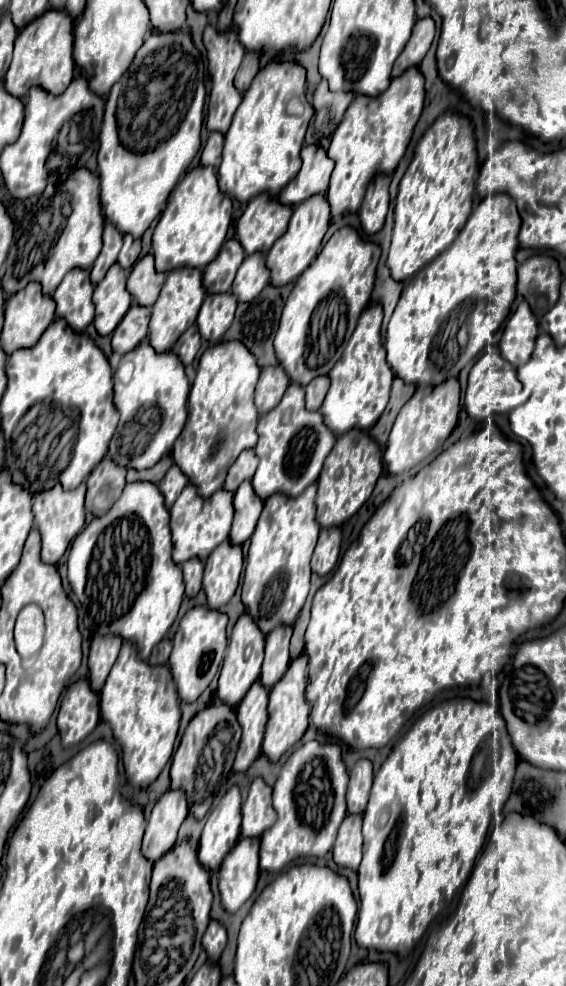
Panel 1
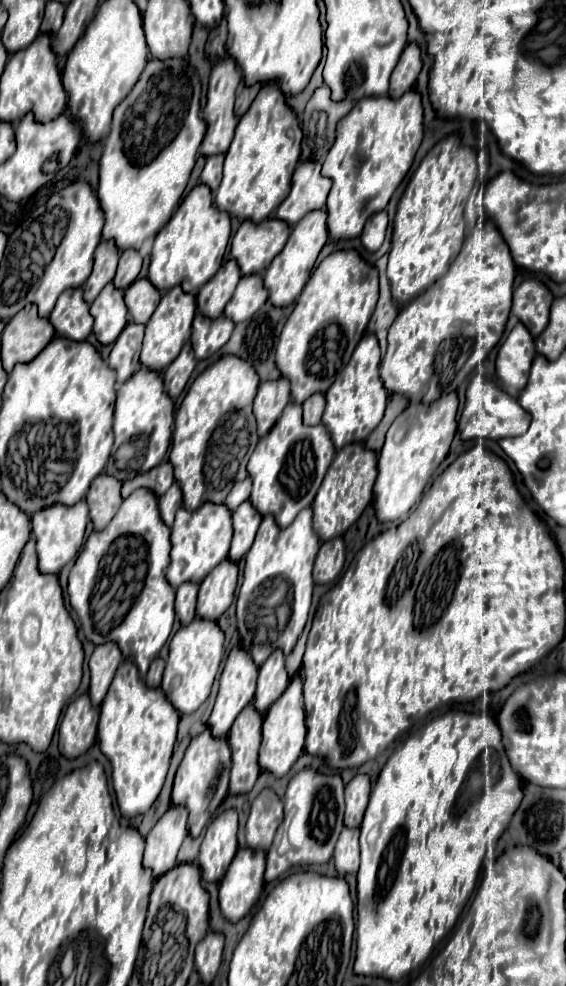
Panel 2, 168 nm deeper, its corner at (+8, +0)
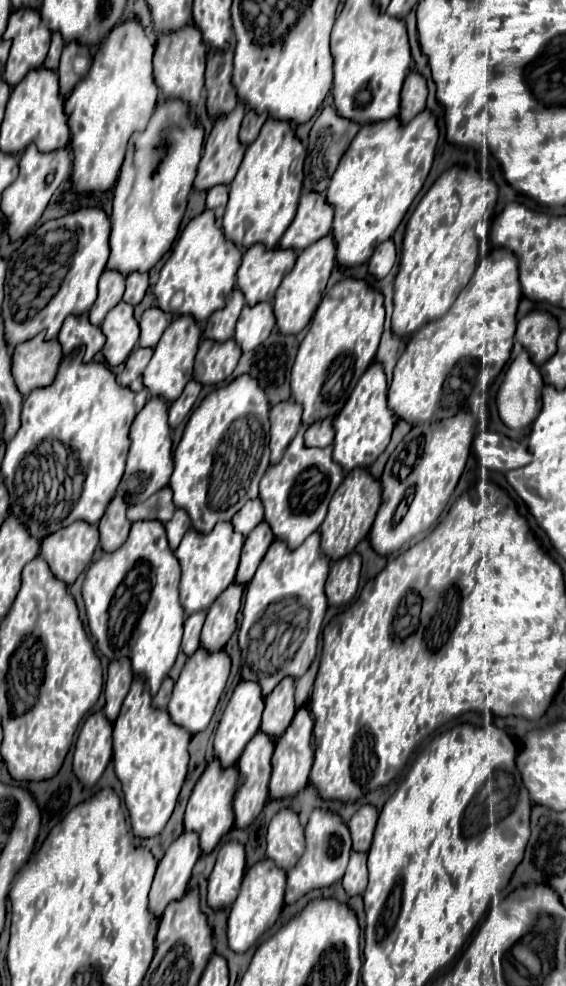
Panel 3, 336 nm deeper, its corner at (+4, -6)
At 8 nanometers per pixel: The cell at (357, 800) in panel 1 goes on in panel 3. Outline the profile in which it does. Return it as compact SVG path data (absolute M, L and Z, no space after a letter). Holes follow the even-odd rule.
M364 804L350 818L348 828L352 832L352 848L360 852L368 852L374 836L374 826L378 820L378 810L372 804Z

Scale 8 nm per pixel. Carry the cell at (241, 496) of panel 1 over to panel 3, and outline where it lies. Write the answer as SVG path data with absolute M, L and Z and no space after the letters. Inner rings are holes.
M264 520L246 536L244 548L242 548L242 554L240 554L240 566L238 566L238 572L236 572L238 584L244 586L252 580L252 574L256 572L256 566L264 558L272 540L274 540L274 534L272 534L268 522L264 522Z

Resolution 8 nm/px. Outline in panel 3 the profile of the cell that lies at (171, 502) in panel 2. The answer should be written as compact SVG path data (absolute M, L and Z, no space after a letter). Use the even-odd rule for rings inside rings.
M176 508L176 512L174 512L172 520L168 520L164 526L166 526L166 532L168 532L170 548L172 548L172 550L176 550L176 546L180 544L180 540L182 540L182 536L184 536L184 532L190 528L190 518L188 518L186 510Z

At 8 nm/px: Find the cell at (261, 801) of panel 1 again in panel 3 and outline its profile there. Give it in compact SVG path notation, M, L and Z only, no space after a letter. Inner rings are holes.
M282 808L272 816L266 830L266 856L282 870L296 864L296 858L304 852L304 830L298 822L298 814L290 808Z

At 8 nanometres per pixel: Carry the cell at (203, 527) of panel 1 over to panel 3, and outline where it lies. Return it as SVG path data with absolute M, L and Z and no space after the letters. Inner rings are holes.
M218 522L208 534L200 534L194 528L190 528L180 546L176 548L176 558L182 568L180 578L180 604L186 614L194 614L198 610L208 610L212 602L218 598L218 594L234 580L238 558L242 550L244 536L232 528L230 522Z

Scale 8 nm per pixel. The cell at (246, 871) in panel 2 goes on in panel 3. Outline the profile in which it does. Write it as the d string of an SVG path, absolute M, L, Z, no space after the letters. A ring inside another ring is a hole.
M260 860L250 866L242 878L240 892L230 906L228 914L228 944L236 952L246 952L266 930L274 926L284 906L284 870L272 860Z

